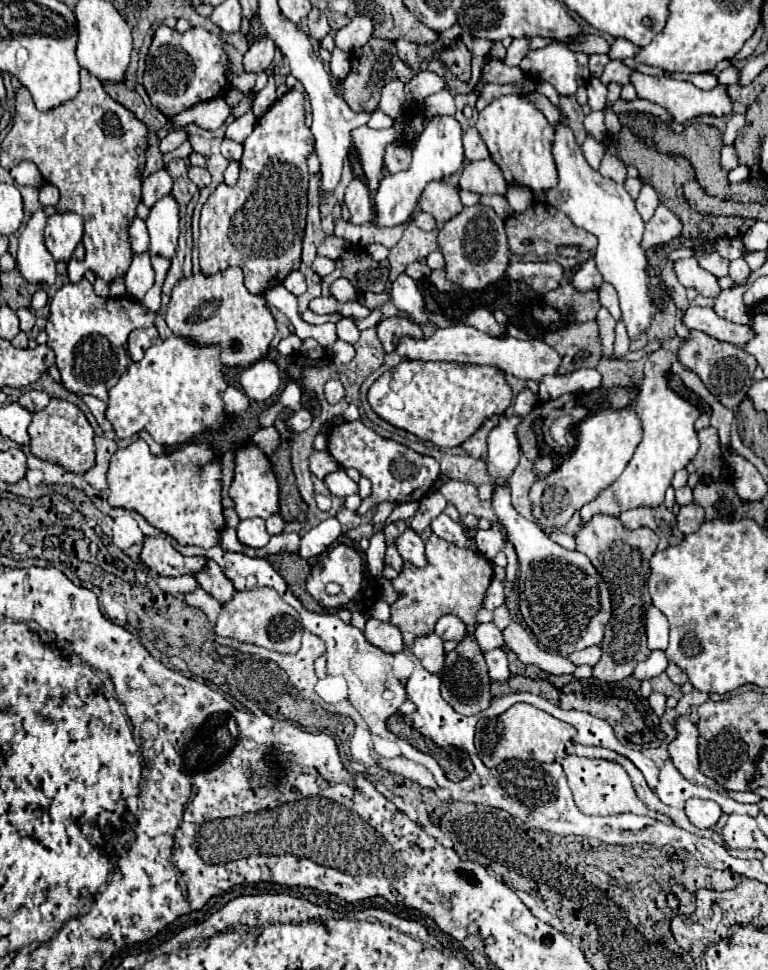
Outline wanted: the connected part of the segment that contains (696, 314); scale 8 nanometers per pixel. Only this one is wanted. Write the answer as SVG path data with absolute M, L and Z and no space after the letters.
M690 305L682 315L682 323L688 329L702 331L718 341L728 341L738 347L742 347L742 341L750 341L750 327L748 325L734 325L734 323L718 317L716 311L708 309L708 307Z

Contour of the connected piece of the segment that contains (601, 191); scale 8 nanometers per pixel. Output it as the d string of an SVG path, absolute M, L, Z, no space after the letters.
M562 123L556 125L556 141L552 153L554 153L560 181L554 189L548 189L540 197L550 205L554 205L556 209L562 209L574 221L574 225L596 235L598 239L598 247L594 253L596 267L602 273L604 281L618 291L622 321L628 329L630 339L636 339L640 333L644 333L650 327L652 315L656 311L654 301L650 299L650 285L646 273L648 259L644 249L640 247L644 221L636 211L634 199L626 193L624 185L606 179L598 171L594 171L586 163L582 149L576 145L574 133Z

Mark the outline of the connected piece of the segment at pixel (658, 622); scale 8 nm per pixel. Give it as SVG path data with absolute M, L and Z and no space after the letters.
M654 605L646 611L646 633L648 633L648 647L654 649L666 649L668 647L668 621L660 609Z

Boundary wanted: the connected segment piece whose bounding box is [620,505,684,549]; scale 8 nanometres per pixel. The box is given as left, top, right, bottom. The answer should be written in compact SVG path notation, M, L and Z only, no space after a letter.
M664 505L660 507L636 507L628 509L620 515L620 521L628 529L638 529L638 527L648 527L660 537L660 549L666 549L670 545L678 545L684 535L676 529L676 517L670 509Z

